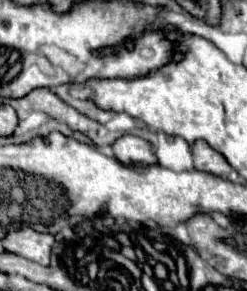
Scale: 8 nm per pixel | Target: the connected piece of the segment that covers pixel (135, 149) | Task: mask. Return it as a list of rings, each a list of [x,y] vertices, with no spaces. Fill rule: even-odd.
[[[134,135],[118,137],[112,143],[112,151],[114,151],[114,157],[126,165],[132,165],[132,163],[134,165],[152,165],[152,163],[156,163],[156,155],[150,149],[150,143],[140,137],[134,137]]]

